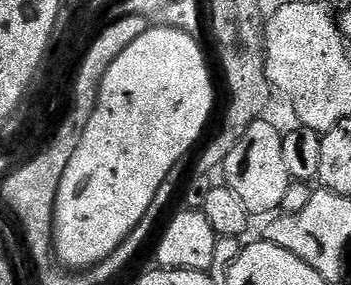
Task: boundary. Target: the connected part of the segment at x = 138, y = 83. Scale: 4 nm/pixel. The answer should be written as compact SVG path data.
M152 27L146 28L147 32L136 34L133 45L129 45L109 65L107 71L102 72L97 89L98 103L92 111L92 117L89 119L88 127L81 137L80 144L72 159L68 163L64 176L61 177L60 188L57 189L55 203L55 221L54 221L54 248L58 262L70 269L90 269L103 263L107 257L115 254L115 250L133 231L138 223L145 217L147 210L153 205L154 198L157 197L161 185L172 178L171 170L175 163L179 163L195 147L195 142L203 135L203 130L207 127L207 122L211 119L211 110L215 107L215 87L211 84L211 71L207 68L207 59L203 56L203 51L199 48L200 40L193 35L186 35L181 29L172 27Z

